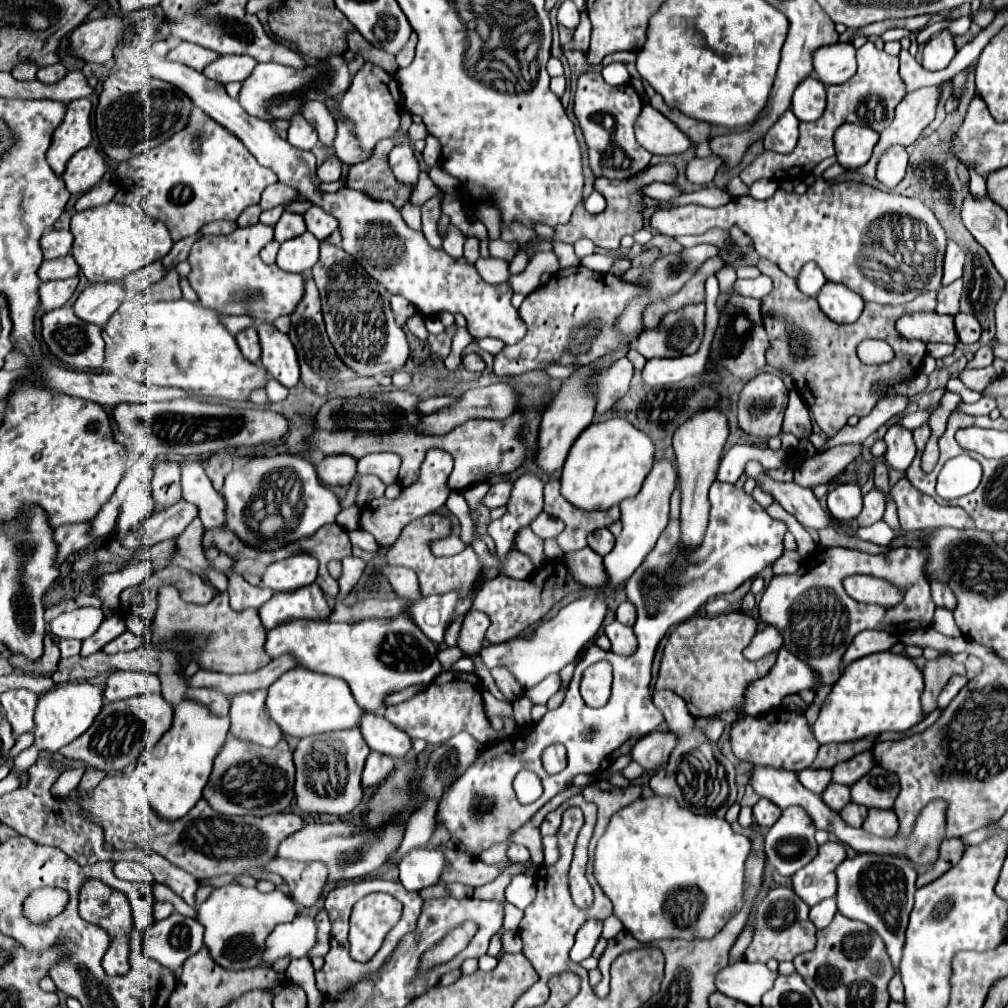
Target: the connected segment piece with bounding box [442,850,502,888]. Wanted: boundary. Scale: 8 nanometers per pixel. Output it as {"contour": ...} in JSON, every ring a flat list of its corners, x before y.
{"contour":[[446,850,446,874,442,874,442,882,444,884,452,884,452,882,460,882,466,886,482,886,486,882,492,882,498,878,498,874,502,872,502,868,498,866,488,866,484,862,472,860,470,856]]}

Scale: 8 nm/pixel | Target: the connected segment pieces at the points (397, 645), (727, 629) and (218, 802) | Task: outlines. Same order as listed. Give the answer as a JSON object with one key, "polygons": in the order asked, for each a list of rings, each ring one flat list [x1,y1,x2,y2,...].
{"polygons":[[[406,616,390,620,368,618,360,622,294,620,272,628,264,650,270,658,292,654,302,668,342,678,350,686,358,706,366,712,382,710,388,694,408,686,428,686,440,674,436,646]],[[744,612,722,616,696,616,682,622,670,636,662,652,656,690,672,690,684,698,694,718,716,716,726,710,736,710,744,704,748,686,764,678,776,662,776,652,752,662,744,658,744,648,758,632,758,620]],[[226,740,214,760,214,770,204,788,204,798,214,810,230,816,268,816,286,812,294,800,294,762,286,740,278,742,278,746,270,750]]]}

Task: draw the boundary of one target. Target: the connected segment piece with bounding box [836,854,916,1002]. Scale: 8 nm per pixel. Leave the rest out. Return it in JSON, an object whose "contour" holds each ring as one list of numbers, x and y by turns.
{"contour":[[858,854,856,858,846,858,838,870,838,912,850,920,860,920,868,924,886,944,888,956,894,964,894,978,890,980,888,992,892,1000,902,1002,904,998,904,984,900,978,900,956,906,938,908,916,914,906,914,892,916,892,916,870,904,858,890,856,890,854]]}

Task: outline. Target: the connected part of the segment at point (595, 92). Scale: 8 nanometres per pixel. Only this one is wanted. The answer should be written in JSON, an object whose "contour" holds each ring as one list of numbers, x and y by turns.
{"contour":[[586,72,578,78,576,96,574,96,574,114,584,132,590,168,594,176,606,176,612,180,624,180,650,164,652,154,642,148,634,136,634,124,640,116,642,100,632,86,612,88,604,82,600,72]]}

